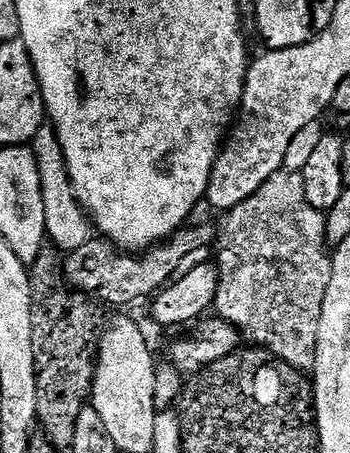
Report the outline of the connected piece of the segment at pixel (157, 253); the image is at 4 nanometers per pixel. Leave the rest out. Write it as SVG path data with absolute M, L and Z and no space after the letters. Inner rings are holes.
M204 223L196 227L187 225L170 235L163 243L154 244L154 246L146 252L140 254L123 252L115 247L110 240L92 237L88 242L82 245L80 249L67 254L67 257L63 260L63 280L73 290L81 291L83 294L89 295L92 299L104 305L106 303L120 307L138 301L146 296L149 298L175 278L175 275L179 272L178 266L180 266L186 258L198 251L205 252L210 249L208 246L208 233L211 229L211 226Z

